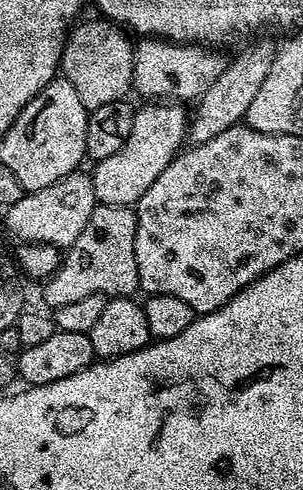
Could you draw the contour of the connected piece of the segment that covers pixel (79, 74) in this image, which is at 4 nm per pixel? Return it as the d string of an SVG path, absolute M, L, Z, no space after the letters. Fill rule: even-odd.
M100 16L90 22L78 21L69 31L65 48L61 53L60 77L75 88L79 100L88 111L103 108L103 104L115 104L133 90L133 47L130 35L117 23Z

